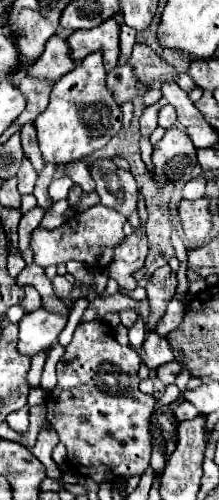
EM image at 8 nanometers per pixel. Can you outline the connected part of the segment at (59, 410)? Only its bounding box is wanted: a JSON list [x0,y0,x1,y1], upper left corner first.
[46,320,156,482]

